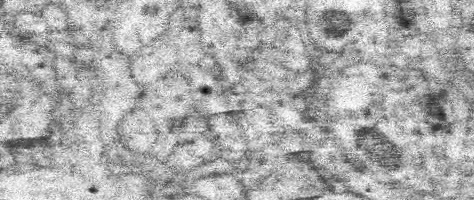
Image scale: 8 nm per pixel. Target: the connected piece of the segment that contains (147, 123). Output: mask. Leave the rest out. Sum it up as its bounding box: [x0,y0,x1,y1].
[121,111,160,155]

